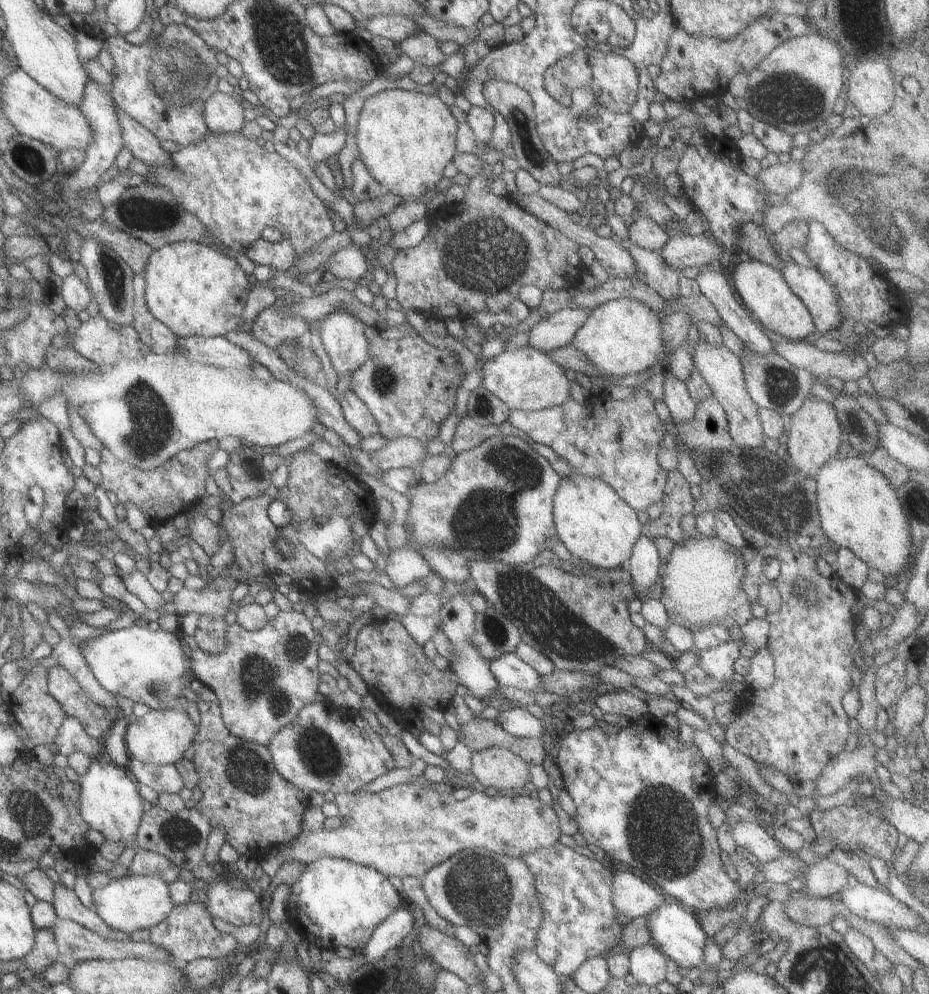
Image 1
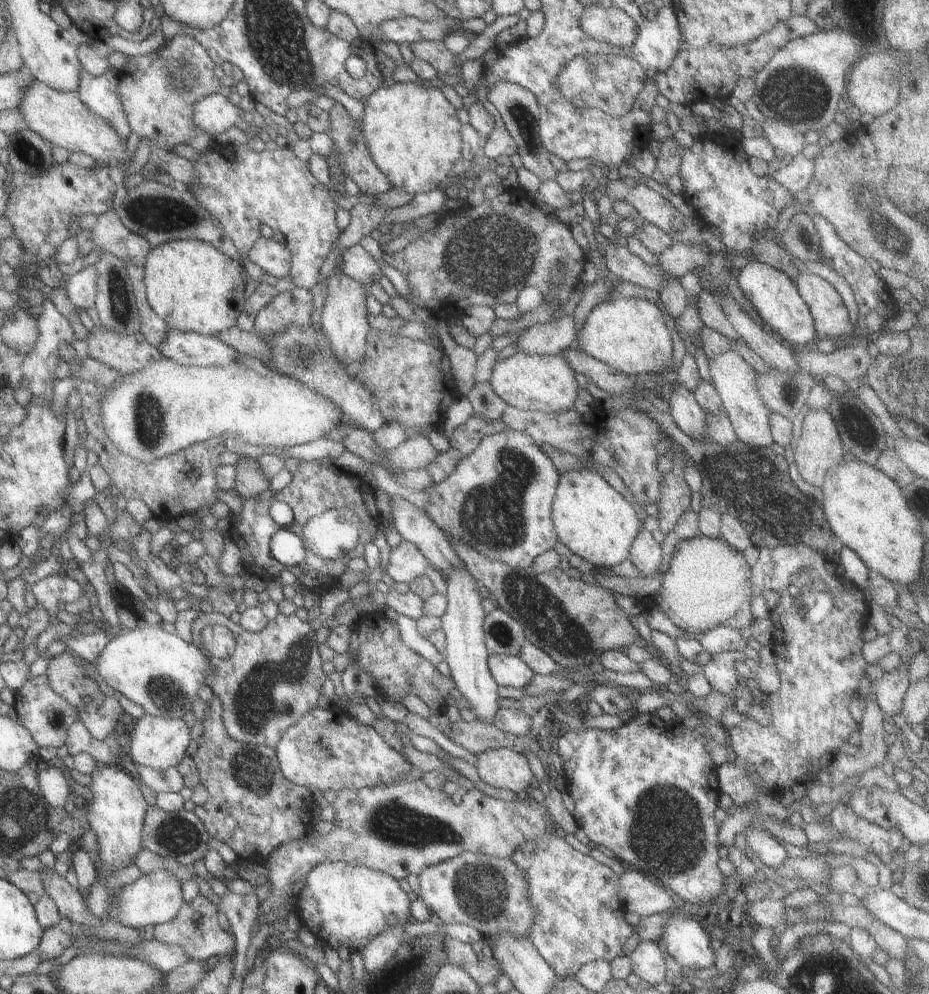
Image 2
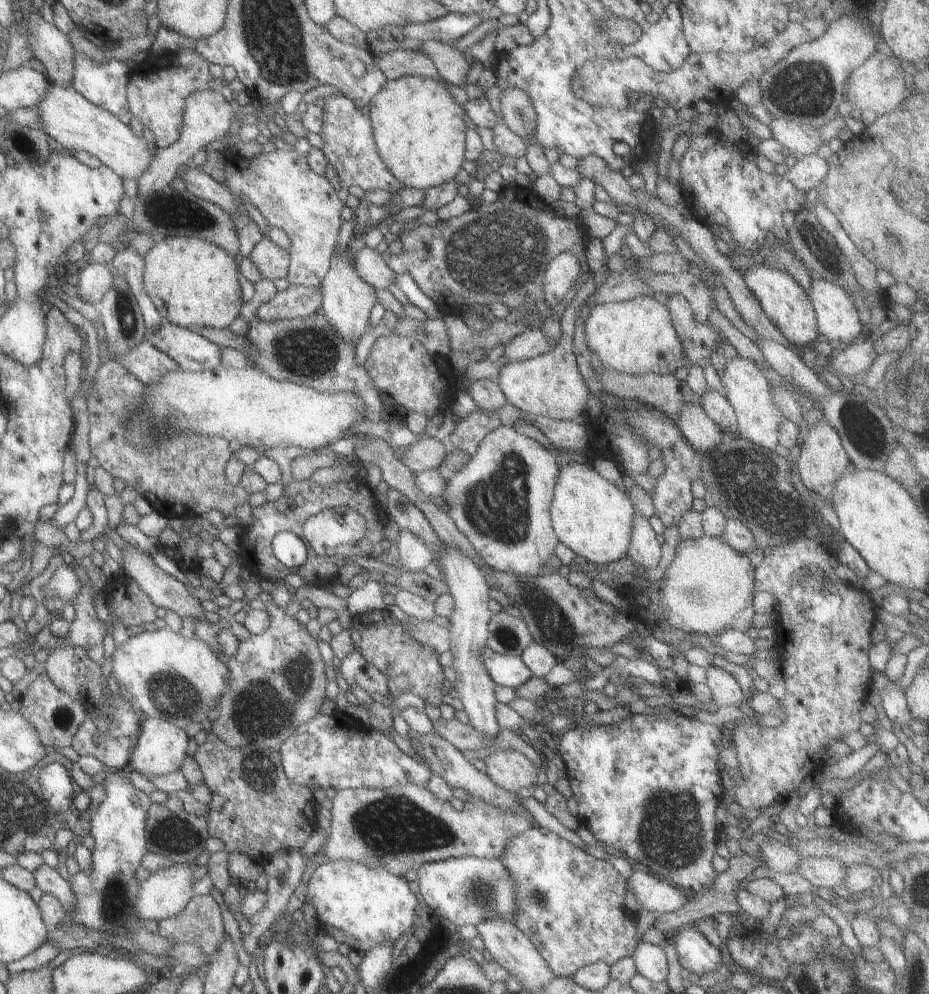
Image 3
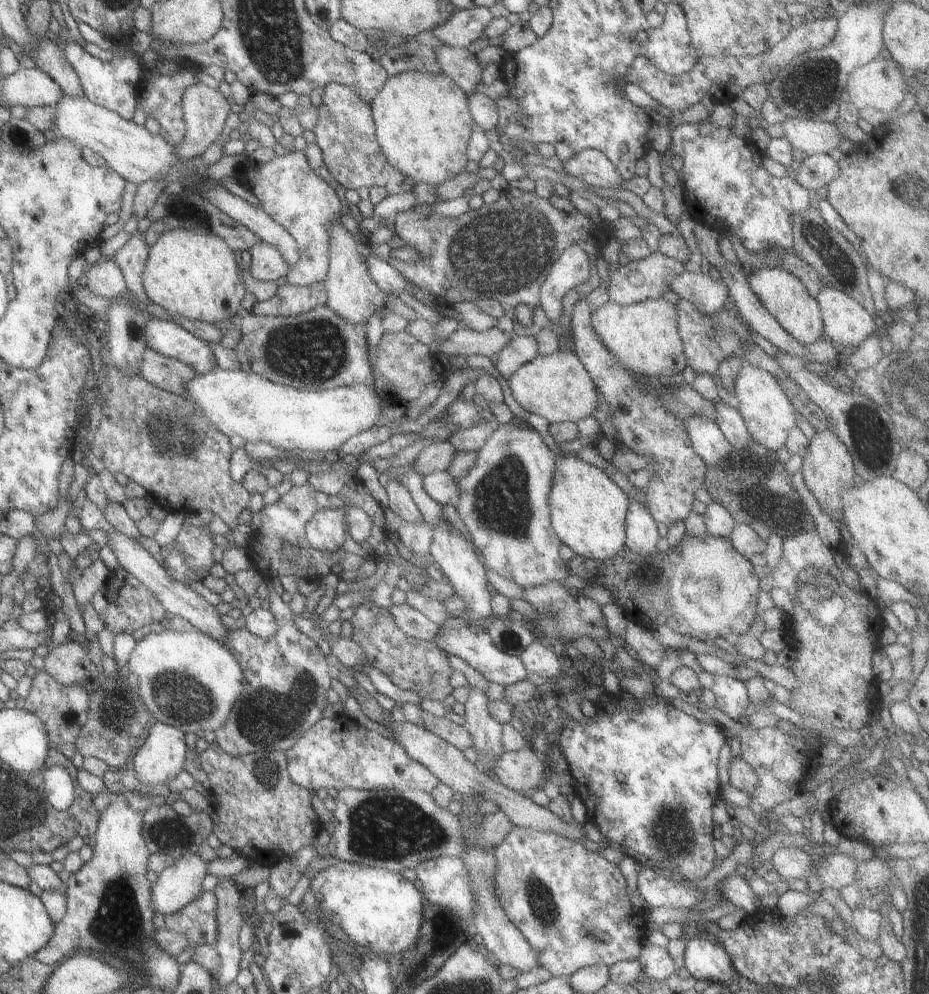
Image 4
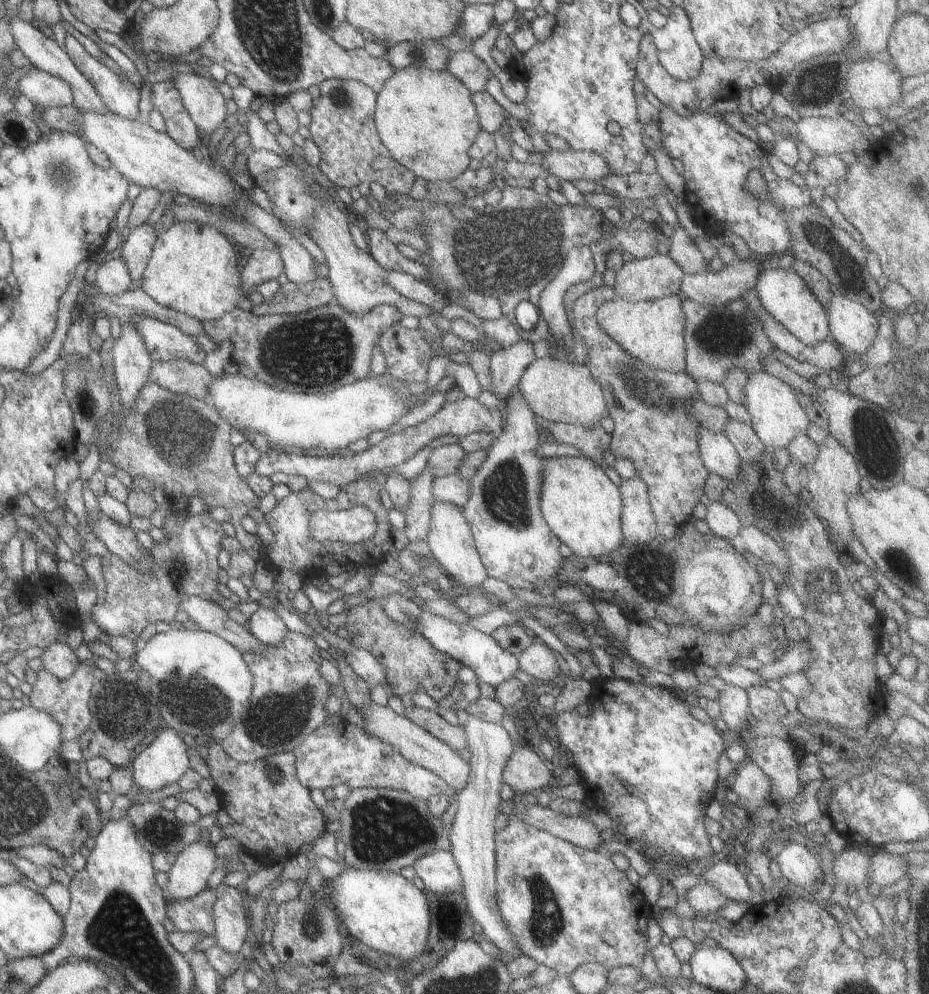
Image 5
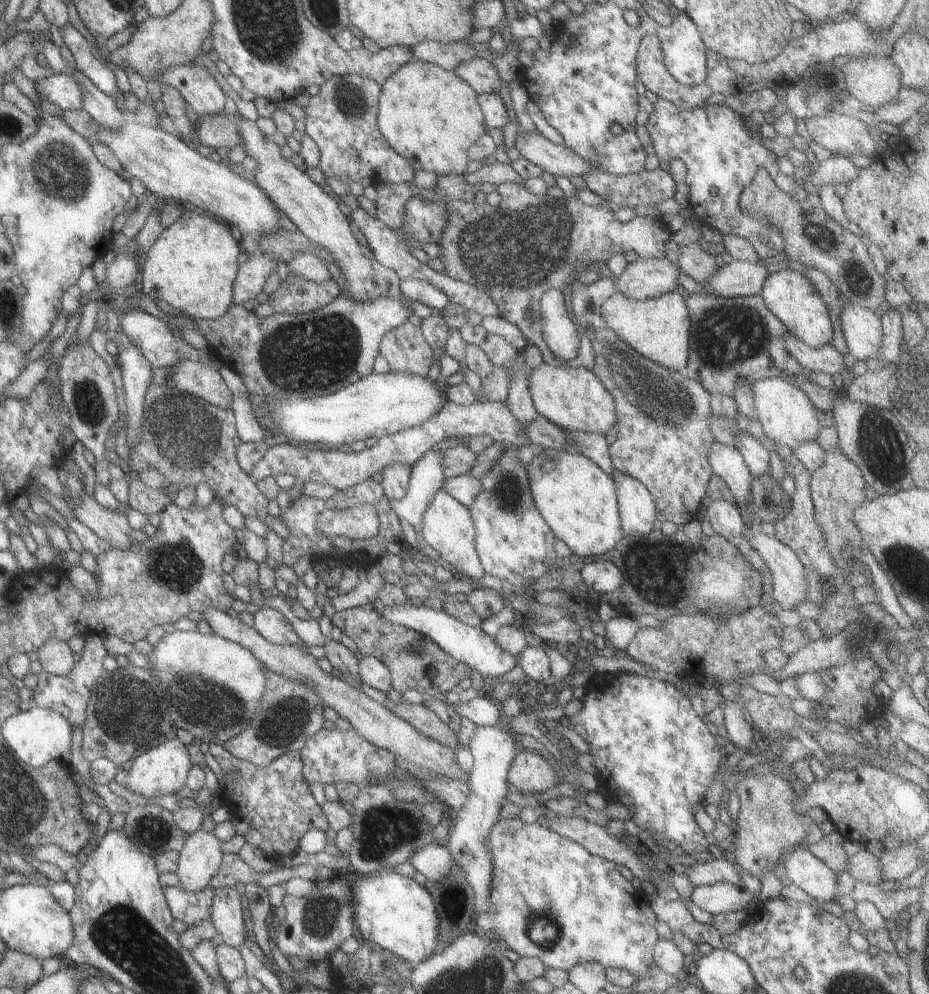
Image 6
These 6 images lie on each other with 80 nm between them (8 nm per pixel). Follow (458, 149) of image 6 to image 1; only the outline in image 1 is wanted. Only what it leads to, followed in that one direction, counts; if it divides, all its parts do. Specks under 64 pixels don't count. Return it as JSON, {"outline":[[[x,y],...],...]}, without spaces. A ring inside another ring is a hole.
{"outline":[[[383,89],[374,95],[368,96],[360,109],[357,124],[355,124],[355,144],[357,154],[359,154],[357,157],[359,157],[360,161],[365,165],[369,176],[374,178],[374,181],[377,181],[384,188],[385,192],[399,195],[402,199],[421,198],[434,191],[435,184],[437,184],[442,177],[441,173],[443,168],[449,164],[451,158],[453,158],[453,155],[456,153],[454,136],[457,123],[451,115],[449,107],[437,97],[437,92],[436,94],[424,94],[410,89]]]}

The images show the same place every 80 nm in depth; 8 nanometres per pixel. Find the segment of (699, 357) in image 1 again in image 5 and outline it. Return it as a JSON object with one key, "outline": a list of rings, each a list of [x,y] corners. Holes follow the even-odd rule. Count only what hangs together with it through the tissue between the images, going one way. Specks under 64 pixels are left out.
{"outline":[[[763,371],[746,373],[743,406],[750,418],[749,424],[753,434],[769,450],[786,448],[795,434],[805,434],[809,424],[803,408],[799,406],[797,392]]]}

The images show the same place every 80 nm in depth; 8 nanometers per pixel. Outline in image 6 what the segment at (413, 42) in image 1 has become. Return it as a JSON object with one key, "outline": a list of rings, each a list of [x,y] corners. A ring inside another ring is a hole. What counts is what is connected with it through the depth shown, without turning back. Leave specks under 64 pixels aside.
{"outline":[[[475,57],[459,62],[451,70],[457,78],[461,78],[475,94],[497,92],[502,82],[488,58]]]}

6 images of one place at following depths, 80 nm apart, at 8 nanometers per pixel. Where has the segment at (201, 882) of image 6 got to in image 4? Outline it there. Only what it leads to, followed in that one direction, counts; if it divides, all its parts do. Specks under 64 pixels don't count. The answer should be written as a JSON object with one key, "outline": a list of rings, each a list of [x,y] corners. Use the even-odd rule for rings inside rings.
{"outline":[[[197,853],[183,854],[174,864],[161,870],[154,882],[149,882],[149,902],[153,914],[165,916],[177,912],[201,893],[207,862]]]}

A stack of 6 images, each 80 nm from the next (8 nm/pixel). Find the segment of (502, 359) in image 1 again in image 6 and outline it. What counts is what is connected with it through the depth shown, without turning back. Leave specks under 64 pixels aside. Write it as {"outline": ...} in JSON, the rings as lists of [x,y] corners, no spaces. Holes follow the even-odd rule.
{"outline":[[[539,364],[528,369],[527,390],[536,414],[558,428],[605,435],[609,428],[615,427],[617,418],[613,412],[613,400],[589,369],[568,364]]]}

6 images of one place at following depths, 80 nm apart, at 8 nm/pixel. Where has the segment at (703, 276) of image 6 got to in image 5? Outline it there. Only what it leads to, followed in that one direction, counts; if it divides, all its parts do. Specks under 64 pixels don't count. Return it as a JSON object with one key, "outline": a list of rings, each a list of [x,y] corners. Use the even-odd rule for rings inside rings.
{"outline":[[[677,224],[668,239],[667,256],[681,268],[684,274],[703,274],[708,272],[708,262],[697,250],[692,239]]]}

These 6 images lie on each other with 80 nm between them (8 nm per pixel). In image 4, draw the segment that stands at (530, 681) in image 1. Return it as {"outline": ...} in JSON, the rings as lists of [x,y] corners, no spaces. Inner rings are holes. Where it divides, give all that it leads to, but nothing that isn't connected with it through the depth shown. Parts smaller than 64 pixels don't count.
{"outline":[[[463,627],[459,628],[440,628],[435,634],[433,643],[437,648],[446,654],[455,655],[465,661],[472,669],[476,670],[485,680],[501,685],[501,687],[515,684],[525,679],[527,672],[518,657],[504,654],[497,650],[489,640],[487,634],[473,634]]]}

